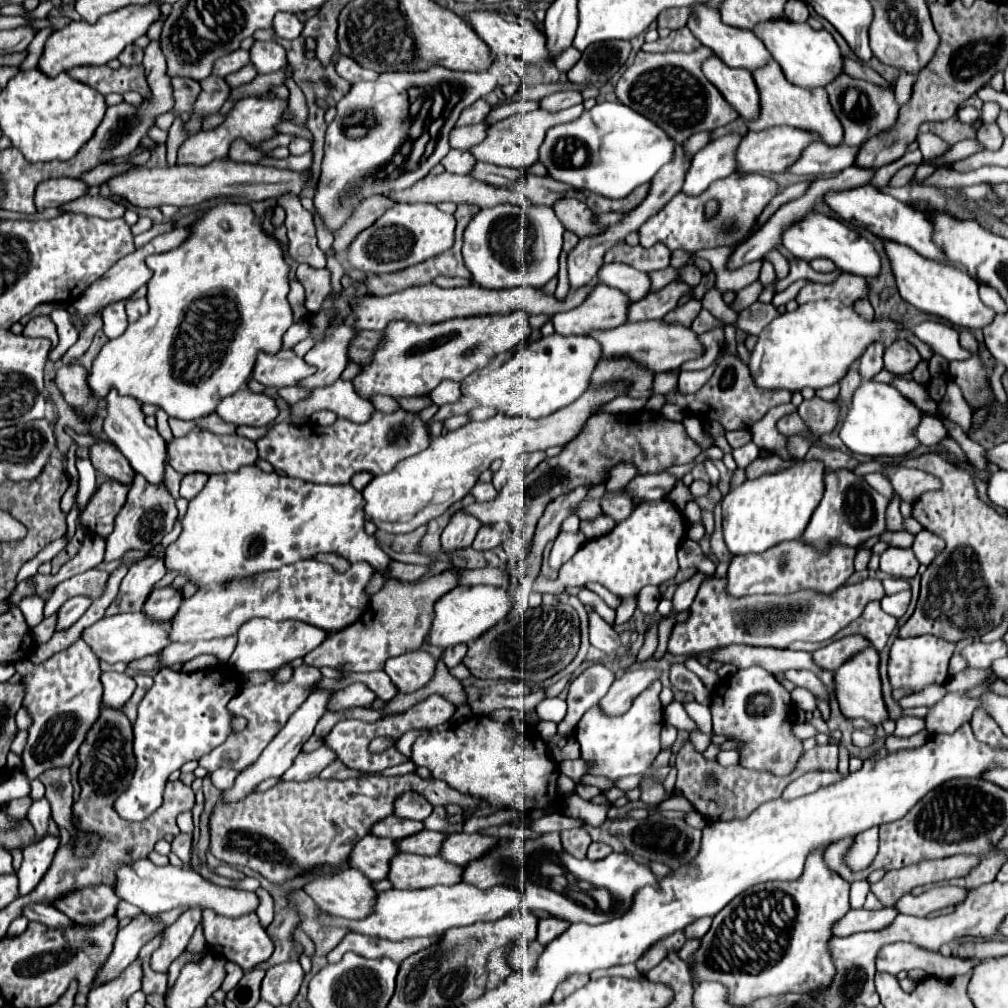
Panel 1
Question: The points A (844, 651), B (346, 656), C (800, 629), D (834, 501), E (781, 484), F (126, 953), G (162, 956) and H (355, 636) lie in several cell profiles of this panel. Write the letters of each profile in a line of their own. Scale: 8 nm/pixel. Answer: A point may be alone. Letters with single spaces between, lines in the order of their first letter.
A
B H
C
D
E
F
G

